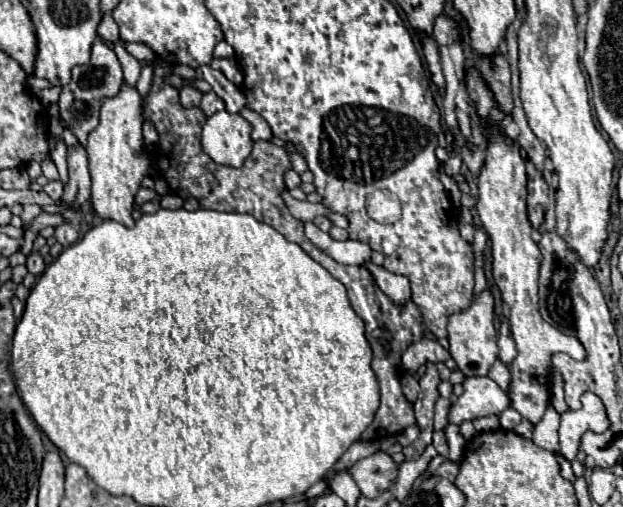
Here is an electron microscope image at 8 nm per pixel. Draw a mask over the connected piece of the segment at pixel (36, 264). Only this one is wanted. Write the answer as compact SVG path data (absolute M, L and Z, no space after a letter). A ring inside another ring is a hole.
M32 250L32 252L28 254L28 260L26 260L26 268L28 268L28 272L30 272L30 274L34 274L34 276L40 276L40 274L44 272L46 264L44 264L44 260L42 260L40 252Z

